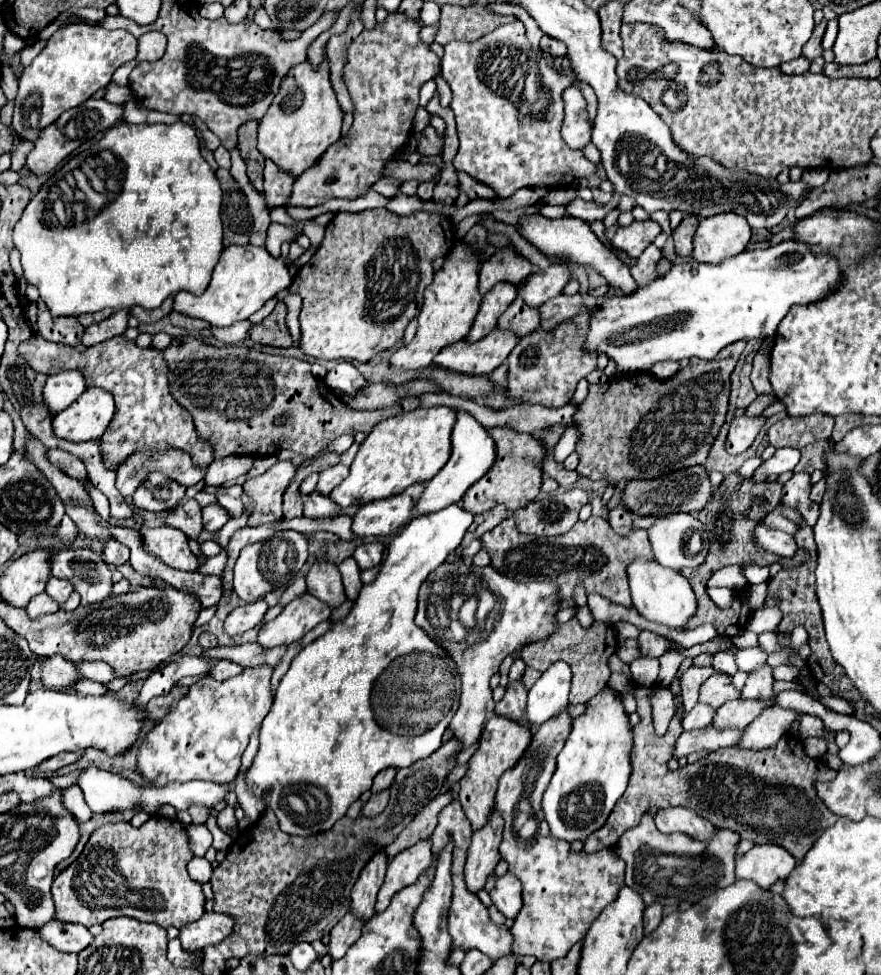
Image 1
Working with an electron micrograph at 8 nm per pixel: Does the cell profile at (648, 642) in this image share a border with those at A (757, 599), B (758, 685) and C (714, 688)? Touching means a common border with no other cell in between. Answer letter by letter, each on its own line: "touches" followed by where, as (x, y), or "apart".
A: apart
B: apart
C: apart

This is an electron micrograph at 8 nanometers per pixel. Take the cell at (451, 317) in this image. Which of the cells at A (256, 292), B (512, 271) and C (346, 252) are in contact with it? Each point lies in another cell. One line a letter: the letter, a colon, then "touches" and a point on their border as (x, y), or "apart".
A: apart
B: touches (478, 280)
C: touches (424, 292)

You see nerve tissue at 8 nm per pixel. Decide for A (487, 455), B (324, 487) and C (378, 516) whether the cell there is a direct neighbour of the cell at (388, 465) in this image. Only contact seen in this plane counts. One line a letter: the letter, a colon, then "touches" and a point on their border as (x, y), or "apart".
A: touches (450, 454)
B: touches (340, 482)
C: touches (390, 496)

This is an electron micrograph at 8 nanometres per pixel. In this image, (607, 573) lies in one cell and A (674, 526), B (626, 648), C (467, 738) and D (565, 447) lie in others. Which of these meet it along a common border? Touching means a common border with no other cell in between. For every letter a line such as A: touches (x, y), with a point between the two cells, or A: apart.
A: touches (650, 544)
B: apart
C: touches (527, 579)
D: apart

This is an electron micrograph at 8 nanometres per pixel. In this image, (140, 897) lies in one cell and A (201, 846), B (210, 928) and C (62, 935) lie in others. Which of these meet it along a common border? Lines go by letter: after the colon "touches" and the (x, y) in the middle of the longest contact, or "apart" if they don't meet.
A: touches (188, 842)
B: touches (192, 921)
C: touches (69, 923)

